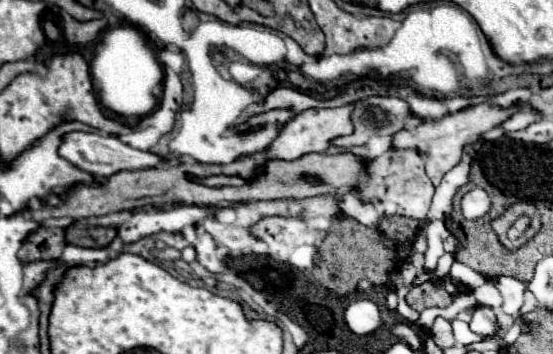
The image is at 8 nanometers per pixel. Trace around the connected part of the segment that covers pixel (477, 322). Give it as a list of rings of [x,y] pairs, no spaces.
[[[479,306],[473,312],[473,320],[471,320],[471,330],[481,334],[481,336],[495,336],[497,334],[497,318],[493,314],[491,308]]]

